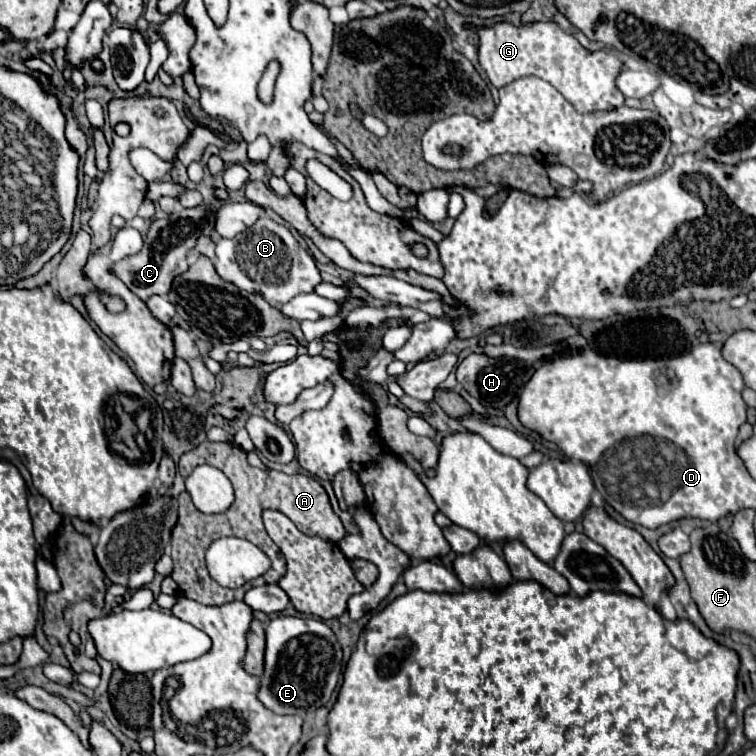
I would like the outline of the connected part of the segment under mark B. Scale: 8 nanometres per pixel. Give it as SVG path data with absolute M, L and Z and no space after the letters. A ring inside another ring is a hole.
M261 216L249 230L233 240L221 238L217 242L217 272L223 280L241 290L261 294L267 302L289 302L301 292L313 292L323 282L313 256L295 240L289 228L277 224L269 216Z

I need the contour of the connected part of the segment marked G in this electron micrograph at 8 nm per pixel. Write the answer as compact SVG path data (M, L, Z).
M497 22L493 26L477 28L477 36L481 42L479 64L495 88L531 74L553 84L581 112L613 110L625 102L625 96L615 84L625 60L615 48L589 52L573 34L567 34L555 22L533 22L521 26L511 22Z

